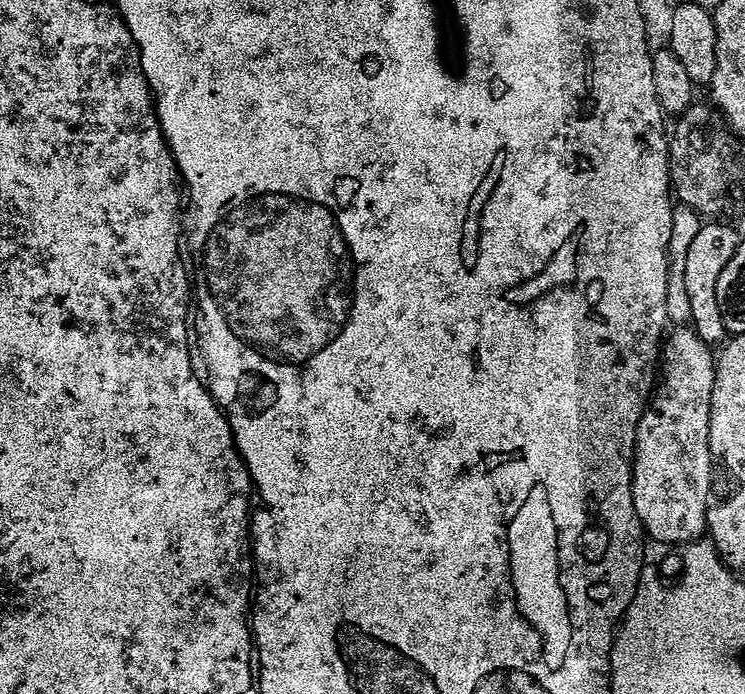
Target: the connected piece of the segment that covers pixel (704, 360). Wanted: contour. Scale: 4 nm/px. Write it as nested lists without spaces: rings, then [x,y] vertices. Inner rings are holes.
[[[691,326],[673,327],[662,344],[662,363],[658,368],[658,379],[636,427],[632,455],[634,510],[645,533],[651,539],[653,536],[660,544],[686,545],[692,540],[701,539],[708,527],[708,491],[712,488],[712,464],[714,465],[708,435],[715,377],[716,361],[710,345]]]

